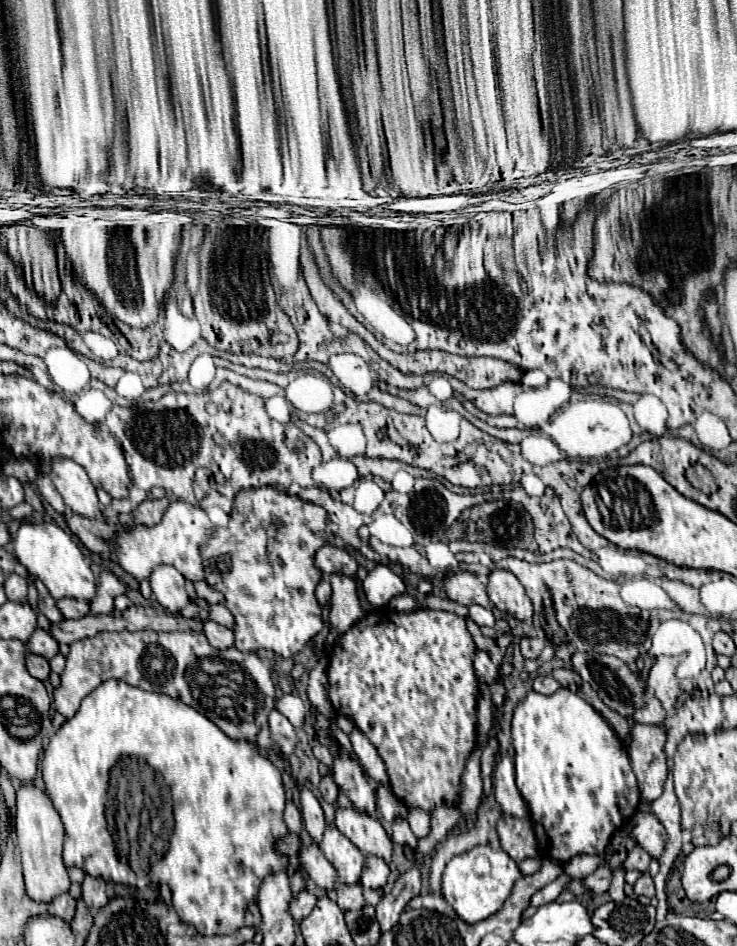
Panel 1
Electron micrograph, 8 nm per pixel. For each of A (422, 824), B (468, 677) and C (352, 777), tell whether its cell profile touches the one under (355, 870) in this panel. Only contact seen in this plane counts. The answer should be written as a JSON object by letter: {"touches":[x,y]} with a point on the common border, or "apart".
{"A":"apart","B":"apart","C":"apart"}

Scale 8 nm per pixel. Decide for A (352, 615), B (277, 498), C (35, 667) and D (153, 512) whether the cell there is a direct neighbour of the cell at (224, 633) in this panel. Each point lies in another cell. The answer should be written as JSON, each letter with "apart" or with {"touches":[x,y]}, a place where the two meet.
{"A":"apart","B":{"touches":[233,636]},"C":"apart","D":"apart"}

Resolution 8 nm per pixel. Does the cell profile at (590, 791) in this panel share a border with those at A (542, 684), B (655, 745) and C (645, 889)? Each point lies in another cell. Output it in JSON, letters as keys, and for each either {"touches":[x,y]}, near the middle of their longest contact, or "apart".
{"A":{"touches":[544,693]},"B":{"touches":[633,772]},"C":"apart"}

